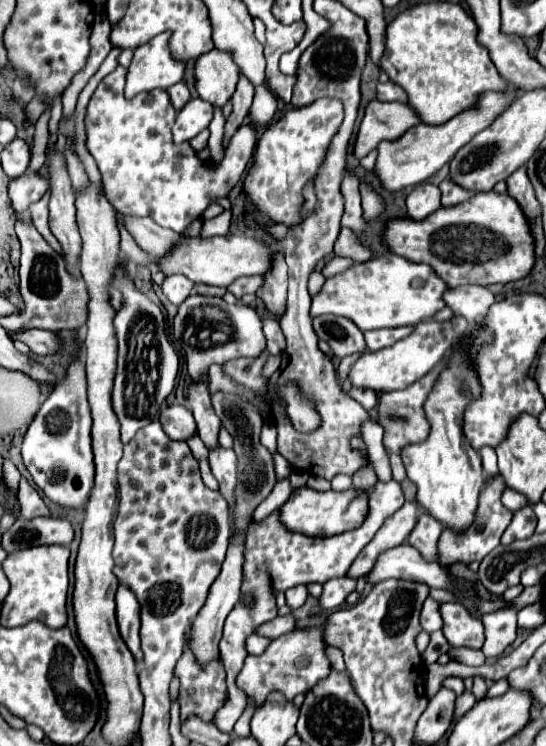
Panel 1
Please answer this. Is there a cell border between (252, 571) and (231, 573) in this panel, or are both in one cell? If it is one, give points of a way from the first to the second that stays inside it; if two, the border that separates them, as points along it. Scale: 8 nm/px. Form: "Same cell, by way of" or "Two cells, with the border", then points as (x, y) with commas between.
Two cells, with the border (225, 623), (230, 610), (233, 609), (242, 596), (242, 539)

